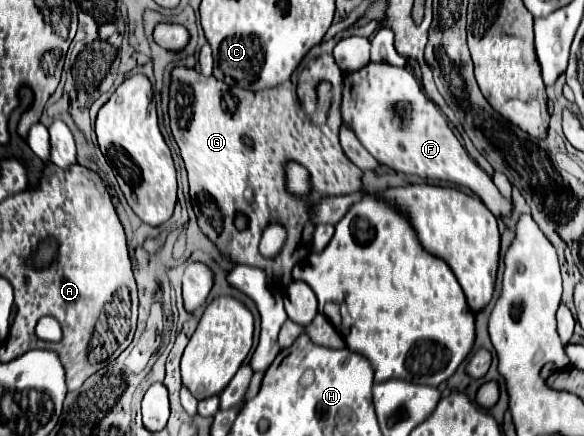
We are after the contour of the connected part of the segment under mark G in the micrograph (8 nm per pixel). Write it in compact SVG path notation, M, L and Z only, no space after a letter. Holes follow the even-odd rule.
M333 58L323 64L329 64L323 80L333 86L333 102L327 118L319 124L307 116L299 116L299 100L291 82L277 88L251 92L231 88L215 76L207 78L193 68L177 66L171 72L171 132L185 160L199 228L225 256L237 264L263 268L271 286L279 284L281 288L287 288L293 266L307 258L311 246L311 240L305 238L305 228L309 222L305 204L285 192L285 162L295 160L305 164L305 168L311 172L311 182L321 196L341 196L361 190L363 172L345 156L339 144L343 72L337 68ZM235 214L245 214L249 220L243 232L239 232L233 224ZM273 220L285 224L289 234L289 252L279 252L273 260L269 260L259 254L259 240L265 224L273 224Z

